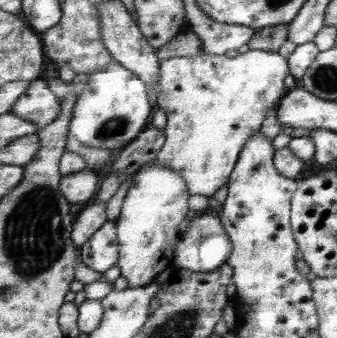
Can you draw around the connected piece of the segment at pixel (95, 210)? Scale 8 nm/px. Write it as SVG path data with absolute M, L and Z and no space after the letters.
M93 202L79 212L72 225L70 241L81 247L90 240L97 229L107 223L107 219L106 203Z

